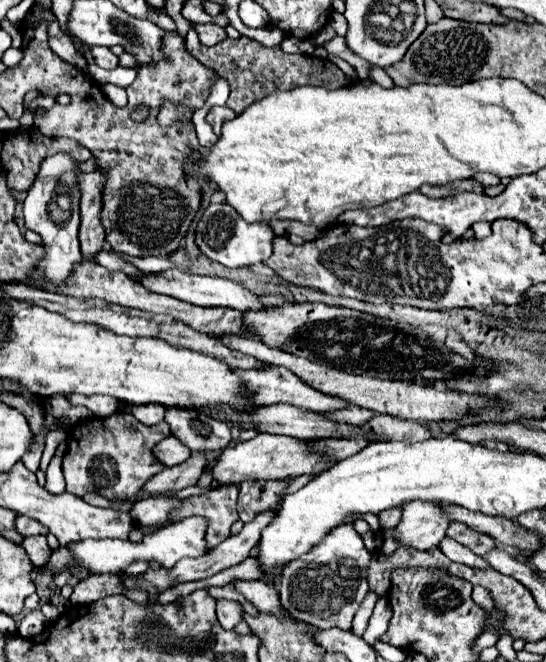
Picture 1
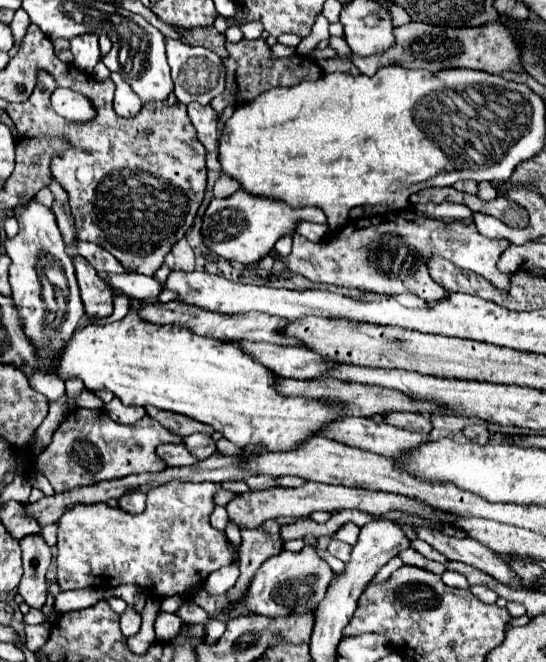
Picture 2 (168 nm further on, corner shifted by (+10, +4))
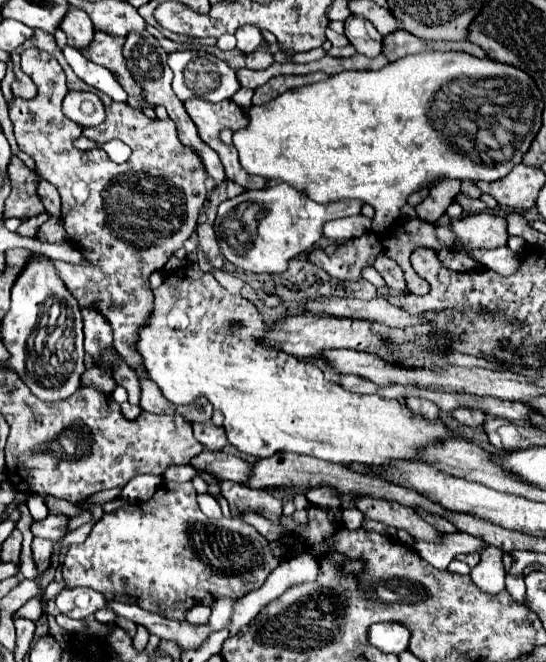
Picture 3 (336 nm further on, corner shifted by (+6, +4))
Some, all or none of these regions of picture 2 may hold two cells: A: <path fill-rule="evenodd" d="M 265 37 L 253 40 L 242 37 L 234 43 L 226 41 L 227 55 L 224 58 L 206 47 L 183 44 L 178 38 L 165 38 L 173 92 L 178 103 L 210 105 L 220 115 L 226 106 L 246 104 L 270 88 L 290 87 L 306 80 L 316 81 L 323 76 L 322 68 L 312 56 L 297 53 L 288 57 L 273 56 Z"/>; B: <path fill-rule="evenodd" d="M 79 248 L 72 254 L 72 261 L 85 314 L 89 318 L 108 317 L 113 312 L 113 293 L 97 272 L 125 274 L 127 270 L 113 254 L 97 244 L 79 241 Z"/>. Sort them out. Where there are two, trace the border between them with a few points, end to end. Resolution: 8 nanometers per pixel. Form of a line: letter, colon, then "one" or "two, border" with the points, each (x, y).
A: two, border (221, 58), (225, 74), (224, 88), (210, 101), (210, 104)
B: two, border (76, 253), (81, 255), (97, 271)

